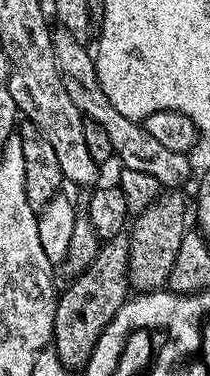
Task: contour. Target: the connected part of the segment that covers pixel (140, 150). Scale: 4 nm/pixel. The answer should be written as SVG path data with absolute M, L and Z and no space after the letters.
M56 28L51 34L53 51L55 52L55 62L59 68L59 76L63 79L65 91L69 93L69 99L81 112L87 121L97 123L109 135L109 143L113 143L113 151L117 161L123 169L133 171L145 171L145 175L153 175L157 179L160 187L179 187L179 184L191 173L191 157L186 153L169 151L164 143L158 142L144 129L144 126L133 119L125 119L117 107L109 103L109 99L101 91L97 71L95 70L95 58L89 52L88 46L84 42L73 39L69 31Z

